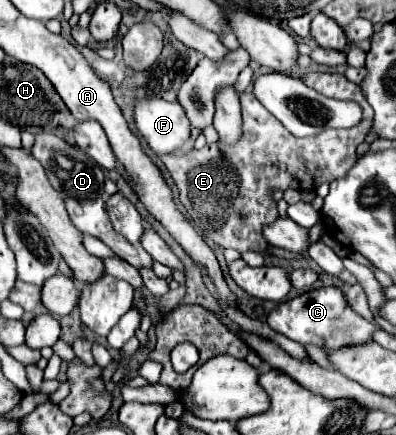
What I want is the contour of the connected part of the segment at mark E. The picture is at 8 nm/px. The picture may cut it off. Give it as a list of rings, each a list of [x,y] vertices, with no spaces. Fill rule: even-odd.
[[[305,72],[301,74],[301,80],[325,96],[357,100],[363,108],[363,120],[349,130],[325,130],[317,136],[295,138],[249,90],[245,90],[241,92],[243,136],[235,146],[215,142],[201,150],[193,148],[185,156],[159,156],[179,188],[181,202],[187,208],[191,222],[201,228],[203,236],[211,238],[221,248],[263,252],[267,248],[267,242],[263,242],[263,226],[269,226],[279,218],[273,192],[291,188],[315,190],[323,182],[343,178],[357,162],[355,150],[371,132],[373,118],[373,110],[359,86],[339,72]]]

